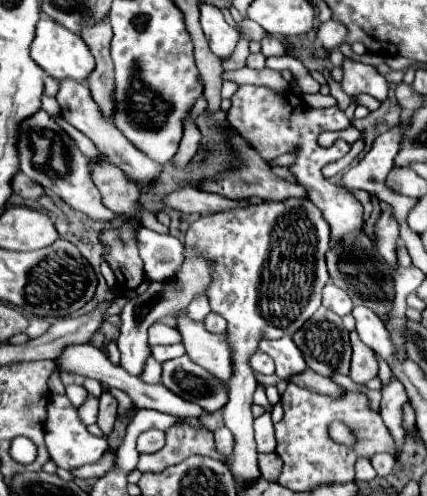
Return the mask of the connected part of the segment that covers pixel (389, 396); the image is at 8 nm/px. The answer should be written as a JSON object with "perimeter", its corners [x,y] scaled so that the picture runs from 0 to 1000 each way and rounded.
{"perimeter":[[[916,756],[916,768],[906,776],[892,780],[892,841],[902,849],[902,857],[911,861],[930,905],[939,909],[944,889],[948,889],[948,869],[939,861],[939,821],[953,808],[948,796],[948,780],[939,780],[939,772],[930,768],[925,756]]]}

